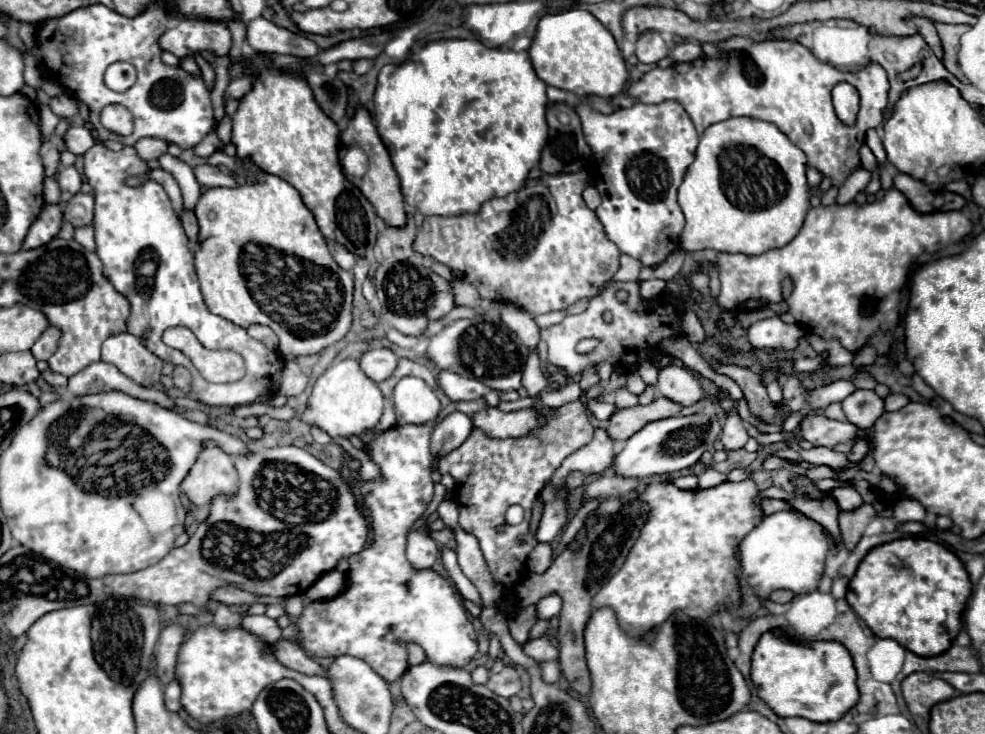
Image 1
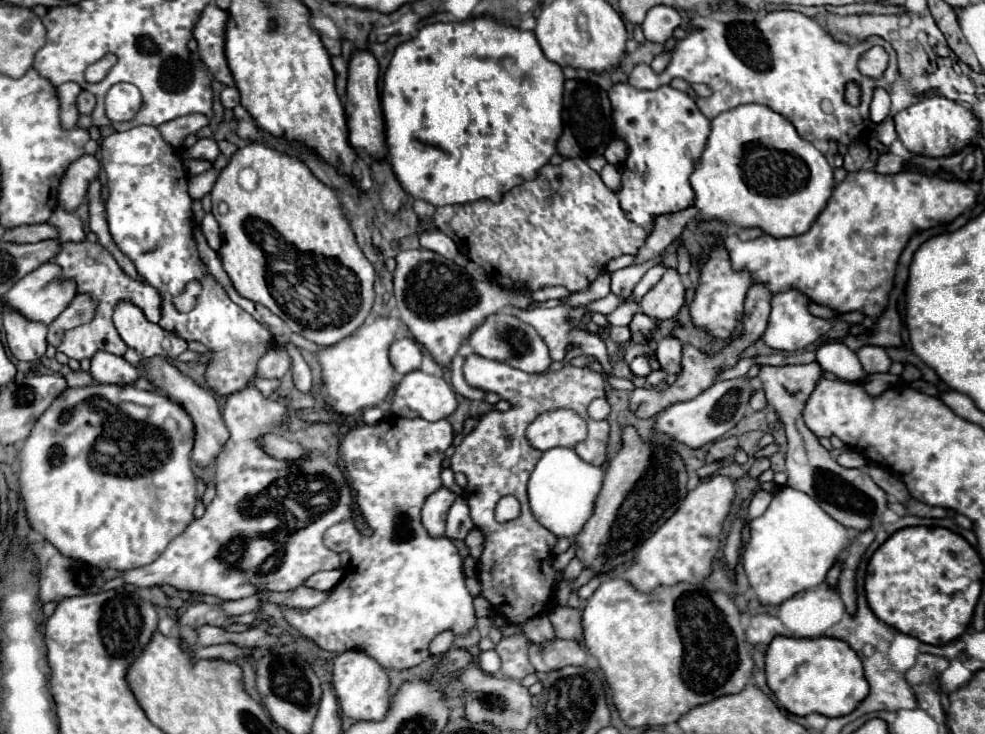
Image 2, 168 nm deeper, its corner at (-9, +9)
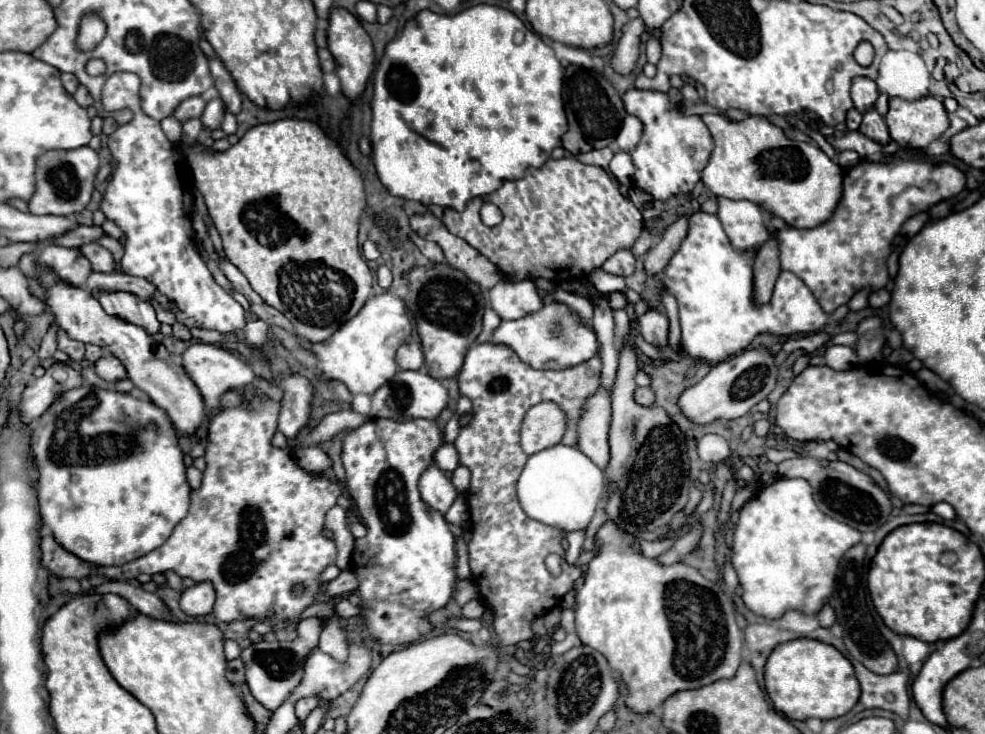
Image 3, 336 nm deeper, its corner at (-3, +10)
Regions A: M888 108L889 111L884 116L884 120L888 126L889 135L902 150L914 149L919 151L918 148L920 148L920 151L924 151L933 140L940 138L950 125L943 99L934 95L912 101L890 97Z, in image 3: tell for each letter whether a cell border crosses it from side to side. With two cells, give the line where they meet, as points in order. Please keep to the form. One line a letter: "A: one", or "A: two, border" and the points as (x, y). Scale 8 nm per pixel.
A: one

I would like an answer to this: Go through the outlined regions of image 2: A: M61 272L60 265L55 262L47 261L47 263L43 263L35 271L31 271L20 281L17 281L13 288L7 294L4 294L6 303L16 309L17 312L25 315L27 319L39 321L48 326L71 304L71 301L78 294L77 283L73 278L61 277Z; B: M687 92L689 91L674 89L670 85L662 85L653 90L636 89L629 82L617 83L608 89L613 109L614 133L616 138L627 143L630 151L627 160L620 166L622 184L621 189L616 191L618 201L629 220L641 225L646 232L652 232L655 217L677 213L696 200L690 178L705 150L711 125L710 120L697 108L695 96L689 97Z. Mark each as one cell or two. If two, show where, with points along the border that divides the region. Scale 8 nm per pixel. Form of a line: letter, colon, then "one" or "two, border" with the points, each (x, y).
A: one
B: one

